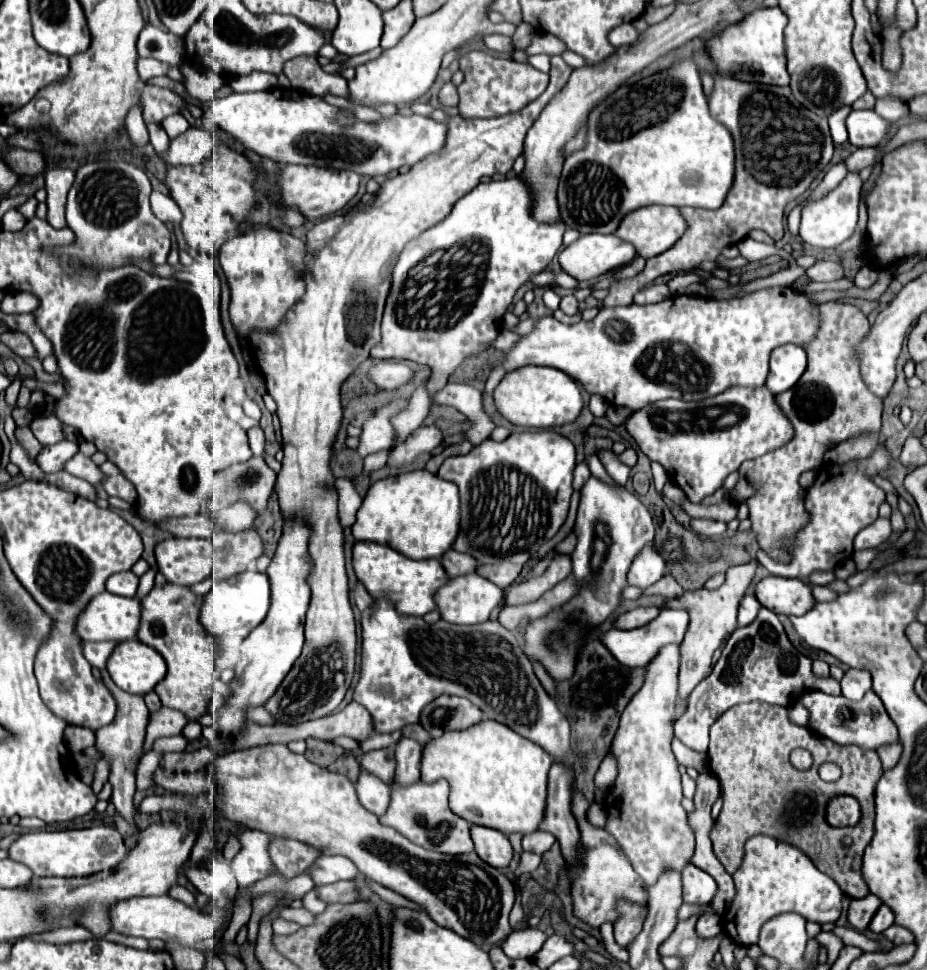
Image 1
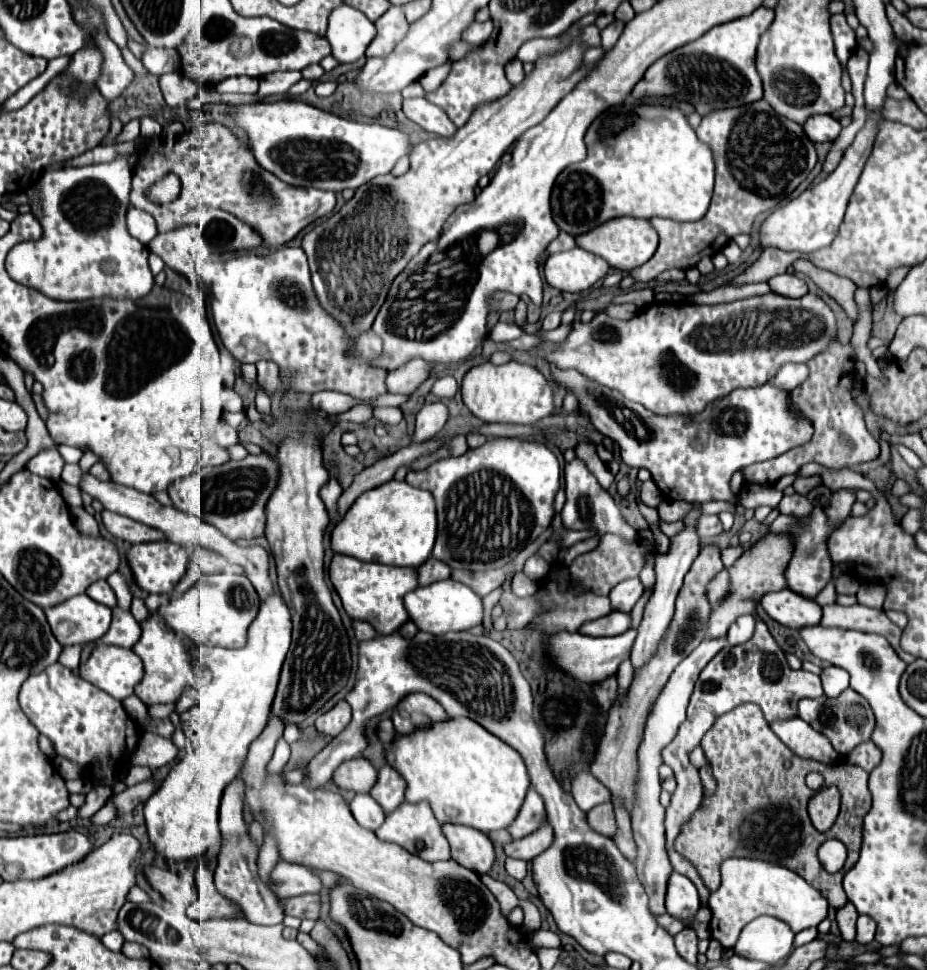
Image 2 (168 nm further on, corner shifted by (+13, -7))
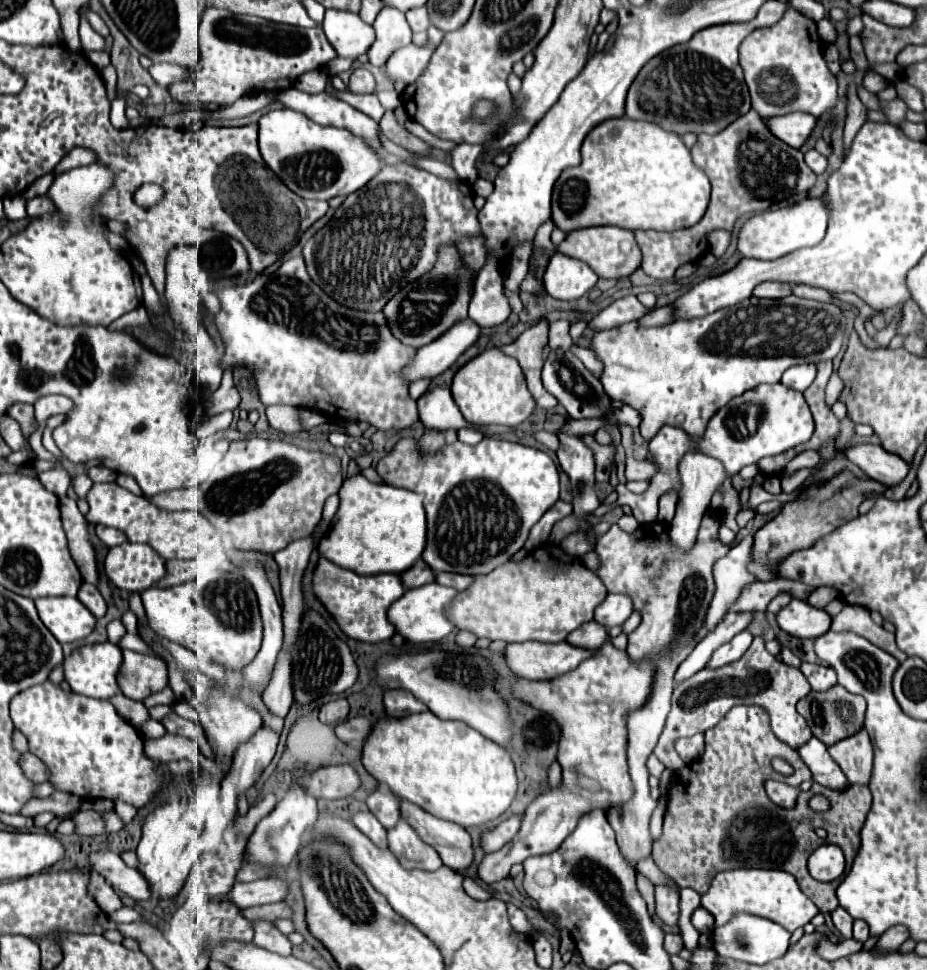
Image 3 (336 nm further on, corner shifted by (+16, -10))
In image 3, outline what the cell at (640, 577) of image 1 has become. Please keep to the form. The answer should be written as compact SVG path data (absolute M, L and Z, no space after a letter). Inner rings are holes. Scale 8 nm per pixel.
M608 594L606 600L594 610L594 620L604 628L622 626L632 614L632 600L622 594Z

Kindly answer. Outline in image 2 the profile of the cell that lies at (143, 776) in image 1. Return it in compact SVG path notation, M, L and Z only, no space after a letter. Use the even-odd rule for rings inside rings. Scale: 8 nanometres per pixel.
M113 795L108 802L96 814L91 817L91 821L95 825L107 825L116 817L116 809L112 802Z

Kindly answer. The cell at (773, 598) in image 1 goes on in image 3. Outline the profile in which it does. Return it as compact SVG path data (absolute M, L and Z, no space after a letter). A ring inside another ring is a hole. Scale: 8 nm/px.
M792 600L778 612L778 624L782 630L796 638L818 638L830 630L832 618L826 610L818 610L804 600Z

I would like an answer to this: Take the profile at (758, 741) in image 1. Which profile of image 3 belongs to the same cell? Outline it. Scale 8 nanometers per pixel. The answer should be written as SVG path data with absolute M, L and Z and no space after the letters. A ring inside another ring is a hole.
M734 706L712 730L706 730L706 748L702 756L672 774L668 784L664 830L654 842L652 858L656 866L680 888L692 888L698 894L708 892L712 878L724 870L786 870L796 878L800 890L804 890L820 912L832 912L838 906L836 888L840 878L830 884L810 878L806 860L822 842L830 842L842 848L846 870L850 870L860 846L860 830L872 806L872 794L868 786L852 784L842 792L834 792L814 784L808 792L800 792L796 808L786 810L770 802L764 794L764 782L770 778L790 786L800 786L804 780L812 780L812 774L800 754L774 736L766 710L760 706ZM774 756L784 758L794 768L794 774L778 774L770 764ZM816 794L830 800L828 812L810 810L808 802ZM814 828L824 828L828 838L820 840L814 834Z

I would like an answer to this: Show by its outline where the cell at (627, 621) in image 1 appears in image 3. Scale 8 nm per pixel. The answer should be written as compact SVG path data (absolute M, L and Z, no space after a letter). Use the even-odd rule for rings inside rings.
M592 620L592 622L586 622L584 626L580 626L578 630L574 630L572 634L568 634L566 640L572 646L580 646L580 648L586 648L586 650L596 650L608 640L608 634L606 634L604 626L600 626L598 622Z

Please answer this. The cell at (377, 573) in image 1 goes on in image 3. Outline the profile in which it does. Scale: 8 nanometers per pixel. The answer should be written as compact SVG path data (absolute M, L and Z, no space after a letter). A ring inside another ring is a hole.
M320 558L312 576L312 590L348 638L378 644L394 634L394 626L386 618L386 610L404 594L404 586L398 574L360 576L352 570L332 564L326 558Z

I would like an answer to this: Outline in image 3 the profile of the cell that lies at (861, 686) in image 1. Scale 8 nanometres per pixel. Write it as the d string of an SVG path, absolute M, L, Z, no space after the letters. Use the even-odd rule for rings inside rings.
M802 662L800 664L800 672L806 676L806 680L810 682L812 690L816 690L816 692L828 690L828 688L832 688L836 684L836 672L830 666Z

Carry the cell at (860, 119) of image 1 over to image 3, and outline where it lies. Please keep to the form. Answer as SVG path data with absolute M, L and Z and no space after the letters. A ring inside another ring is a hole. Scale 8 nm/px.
M790 112L790 114L782 114L782 116L772 116L766 120L768 130L778 140L786 142L792 148L800 148L806 142L814 124L816 124L816 118L812 114L804 114L804 112Z

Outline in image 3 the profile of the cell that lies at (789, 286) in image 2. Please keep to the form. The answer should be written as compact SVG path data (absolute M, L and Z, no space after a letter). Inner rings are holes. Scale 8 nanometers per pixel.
M762 282L752 292L752 296L756 296L756 298L770 298L770 300L784 298L788 294L792 294L792 286L782 284L782 282Z

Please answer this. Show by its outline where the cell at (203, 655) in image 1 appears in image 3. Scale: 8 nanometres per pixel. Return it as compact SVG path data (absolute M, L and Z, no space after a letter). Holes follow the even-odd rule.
M122 650L122 656L124 660L120 666L118 682L124 696L142 702L168 684L168 668L164 660L132 650Z

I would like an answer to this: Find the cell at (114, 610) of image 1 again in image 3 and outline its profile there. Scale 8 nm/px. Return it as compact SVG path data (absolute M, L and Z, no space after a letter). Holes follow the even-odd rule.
M46 596L36 598L34 604L40 620L58 638L60 644L82 640L96 626L96 618L84 604L78 602L78 598Z

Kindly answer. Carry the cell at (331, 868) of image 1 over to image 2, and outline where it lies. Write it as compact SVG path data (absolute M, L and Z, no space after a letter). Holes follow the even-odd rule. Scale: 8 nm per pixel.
M279 861L275 865L275 871L271 871L271 887L275 887L275 893L283 899L305 895L305 893L319 893L323 883L315 869Z

